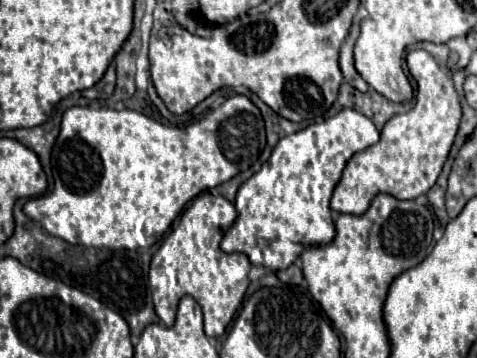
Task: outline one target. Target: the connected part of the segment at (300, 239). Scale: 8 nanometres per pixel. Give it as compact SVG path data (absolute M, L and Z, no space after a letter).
M340 109L322 123L282 137L262 169L240 185L234 201L238 219L224 233L222 251L246 253L252 265L280 271L290 267L306 247L330 243L336 235L330 197L342 169L354 153L374 145L378 139L380 131L374 123L354 109Z

